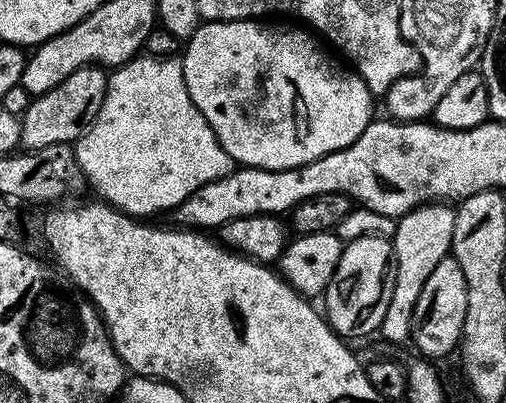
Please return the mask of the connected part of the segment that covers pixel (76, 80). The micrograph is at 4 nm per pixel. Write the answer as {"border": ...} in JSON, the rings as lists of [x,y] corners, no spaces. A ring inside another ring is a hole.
{"border":[[[82,66],[77,72],[70,74],[57,88],[32,97],[26,110],[21,115],[19,124],[19,140],[27,150],[40,150],[49,144],[65,142],[74,144],[88,130],[97,112],[101,112],[101,104],[107,91],[108,71],[101,66]]]}

